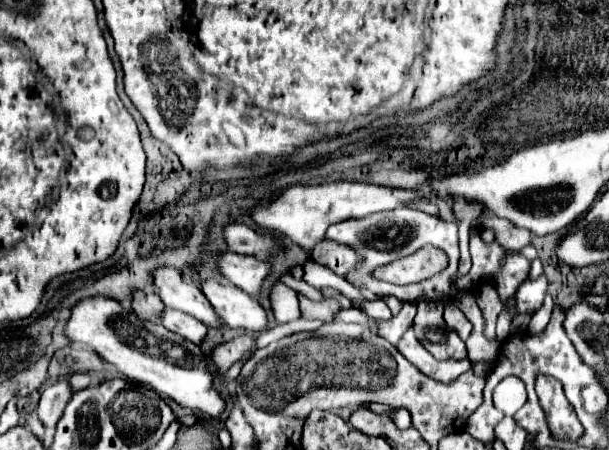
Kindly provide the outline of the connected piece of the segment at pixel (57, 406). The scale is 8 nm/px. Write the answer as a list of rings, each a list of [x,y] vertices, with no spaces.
[[[61,379],[61,381],[53,383],[51,387],[47,387],[41,393],[41,401],[37,405],[39,421],[45,427],[55,427],[57,421],[61,419],[63,409],[65,409],[65,405],[67,405],[69,399],[71,399],[71,389],[69,389],[69,385],[67,385],[65,379]]]

